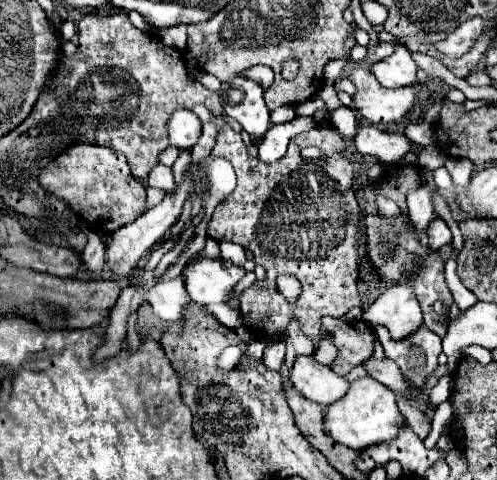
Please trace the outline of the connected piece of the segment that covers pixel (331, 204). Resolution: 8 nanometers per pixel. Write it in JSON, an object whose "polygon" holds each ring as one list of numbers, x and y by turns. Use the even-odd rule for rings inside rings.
{"polygon":[[225,124,217,134,217,144,211,150,211,156,227,158,233,164,233,168,237,172,237,188,223,206,217,206,217,210,209,222,207,234,219,242,227,240,227,242,241,244,243,248,249,248,253,252,253,262,267,270,263,280,255,280,249,288,245,288,241,292,239,310,241,310,245,326,249,330,253,330,255,336,271,338,277,334,285,334,285,328,293,316,301,322,301,330,319,344,313,358,317,362,329,366,335,360,337,350,331,342,331,336,327,336,323,340,319,338,323,332,323,326,319,320,323,316,343,316,351,308,363,306,363,302,365,302,365,296,359,292,359,284,357,284,359,204,355,200,355,190,353,190,355,170,353,170,353,162,345,154,345,142,343,142,341,134,333,126,321,126,321,128,317,126,309,132,293,136,289,142,287,154,281,160,265,164,259,158,253,158,247,152,243,136,233,132],[305,146,321,148,321,152,327,154,327,160,303,160,299,156,299,152],[279,274,291,274,291,276,299,278,299,282,303,284,303,292,301,292,297,304,283,302,283,296,279,296,278,290,275,290,275,278]]}

